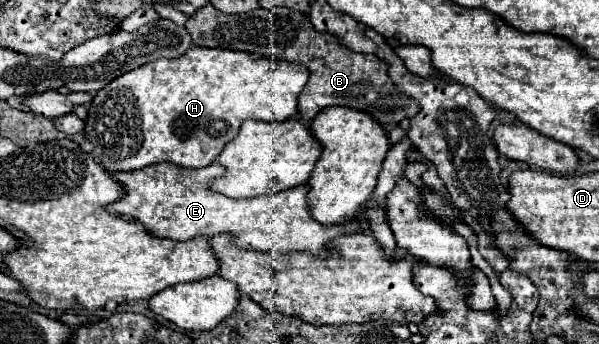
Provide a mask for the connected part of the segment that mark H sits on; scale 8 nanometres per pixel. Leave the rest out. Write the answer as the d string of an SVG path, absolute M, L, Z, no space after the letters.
M193 46L183 56L155 60L121 74L99 90L91 100L83 136L107 172L131 172L157 162L173 162L183 168L203 168L215 162L217 154L233 140L243 120L283 122L297 110L297 94L305 86L309 70L299 62L273 60L237 50L213 50Z

